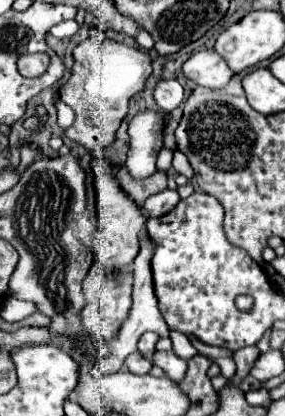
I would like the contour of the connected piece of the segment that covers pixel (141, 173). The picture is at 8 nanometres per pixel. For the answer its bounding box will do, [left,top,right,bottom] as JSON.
[125,112,163,180]

